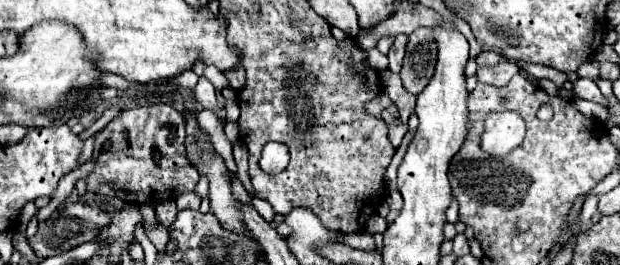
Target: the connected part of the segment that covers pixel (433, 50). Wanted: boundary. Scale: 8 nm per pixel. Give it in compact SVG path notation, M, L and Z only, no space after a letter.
M418 28L410 34L404 66L402 66L402 82L404 88L412 94L420 94L430 78L434 76L434 66L438 58L438 46L434 46L434 36L430 28Z

